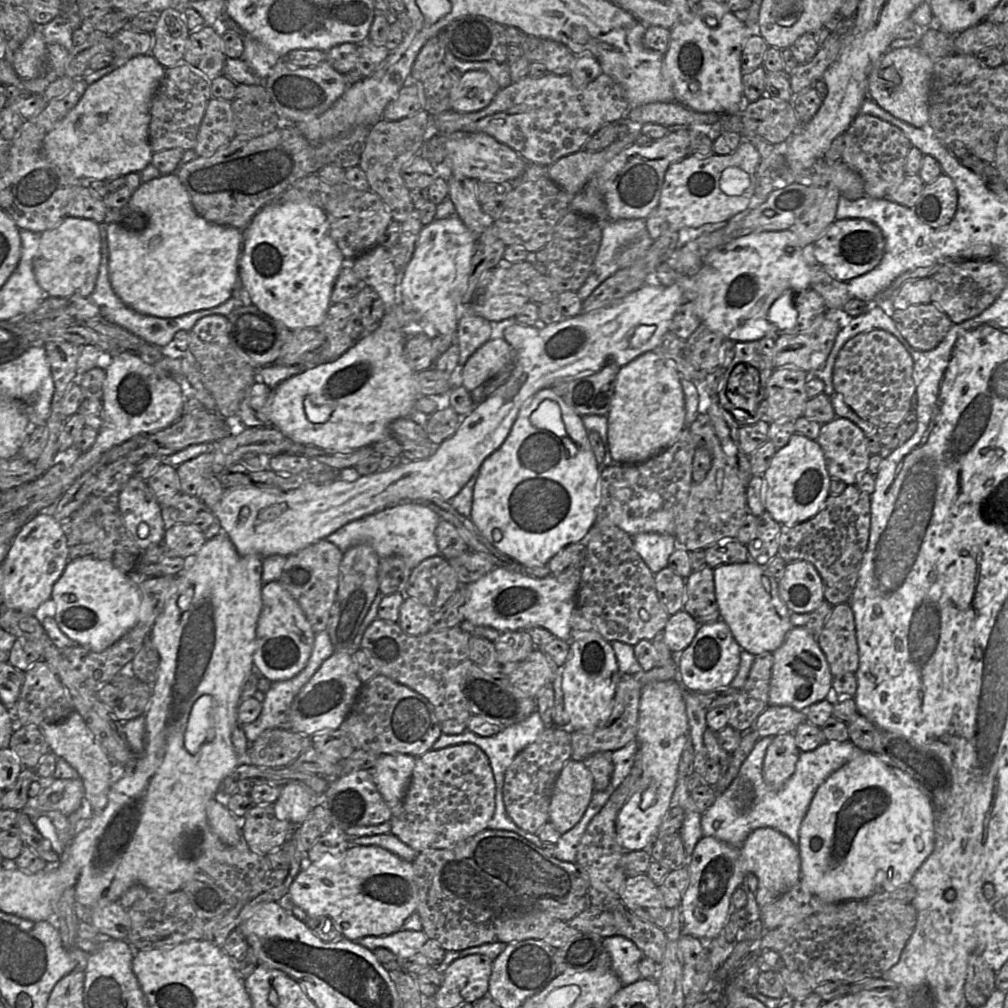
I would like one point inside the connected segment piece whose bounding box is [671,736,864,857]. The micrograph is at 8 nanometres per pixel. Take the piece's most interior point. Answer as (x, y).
(784, 810)

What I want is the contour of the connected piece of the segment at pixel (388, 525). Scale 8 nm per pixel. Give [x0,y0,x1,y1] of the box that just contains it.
[326,503,441,569]

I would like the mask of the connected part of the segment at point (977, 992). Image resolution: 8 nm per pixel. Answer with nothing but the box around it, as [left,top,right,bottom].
[964,955,996,1007]

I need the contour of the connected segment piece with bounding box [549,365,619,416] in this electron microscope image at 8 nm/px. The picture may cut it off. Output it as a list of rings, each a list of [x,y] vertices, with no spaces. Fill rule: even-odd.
[[[608,365],[590,376],[556,380],[549,388],[580,416],[607,416],[614,396],[618,369],[616,365]]]

